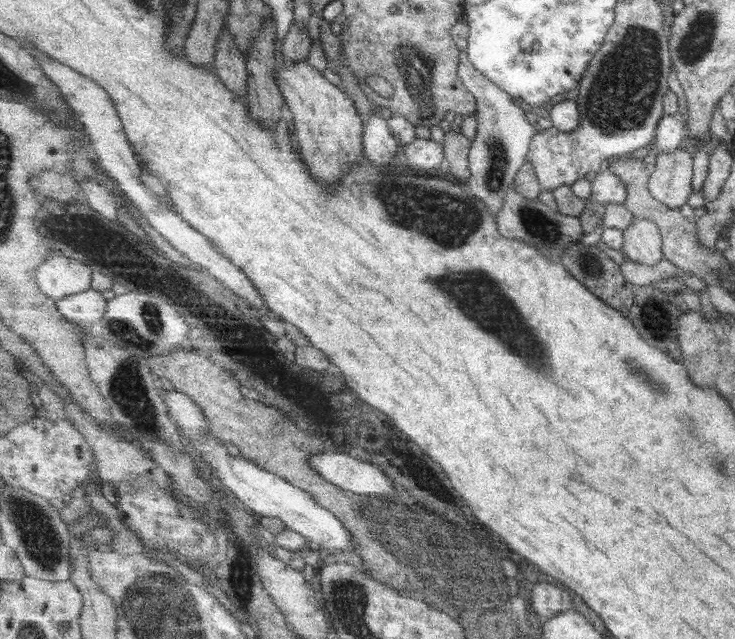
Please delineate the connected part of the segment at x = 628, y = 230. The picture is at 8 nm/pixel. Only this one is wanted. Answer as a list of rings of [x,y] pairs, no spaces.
[[[634,217],[623,230],[621,251],[627,260],[656,266],[663,258],[659,228],[647,218]]]

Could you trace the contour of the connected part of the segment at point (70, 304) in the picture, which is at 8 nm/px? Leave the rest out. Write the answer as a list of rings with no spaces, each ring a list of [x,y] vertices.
[[[94,288],[86,292],[63,298],[58,302],[59,309],[75,324],[88,328],[99,327],[101,320],[106,318],[109,302],[102,291]]]

